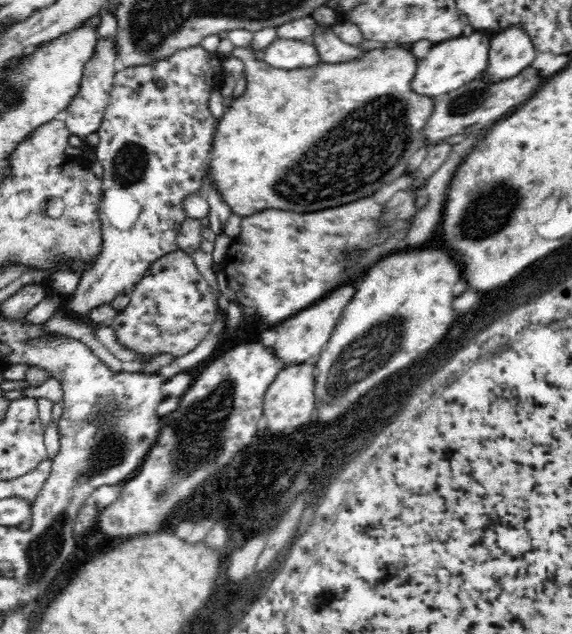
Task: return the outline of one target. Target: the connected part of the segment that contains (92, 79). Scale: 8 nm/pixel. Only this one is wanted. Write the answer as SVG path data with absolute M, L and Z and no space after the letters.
M99 38L93 56L85 63L78 93L73 97L61 116L70 135L85 138L92 133L98 133L98 128L104 120L105 108L109 104L114 76L119 70L117 61L117 47L115 47L113 38Z

